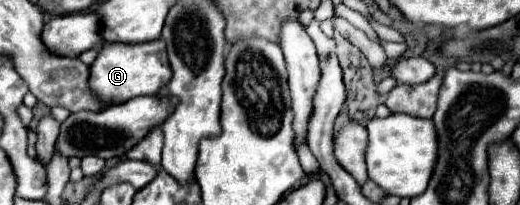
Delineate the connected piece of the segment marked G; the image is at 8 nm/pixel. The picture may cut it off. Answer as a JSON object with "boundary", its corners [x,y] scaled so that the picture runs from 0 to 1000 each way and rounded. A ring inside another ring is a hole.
{"boundary":[[[294,195],[283,215],[202,215],[171,351],[171,439],[206,517],[237,507],[263,468],[294,468],[329,380],[313,195]]]}

